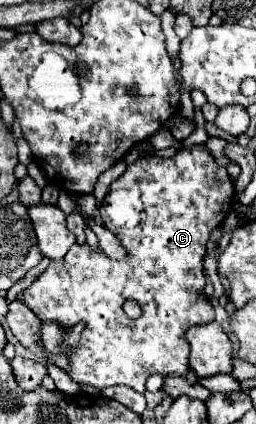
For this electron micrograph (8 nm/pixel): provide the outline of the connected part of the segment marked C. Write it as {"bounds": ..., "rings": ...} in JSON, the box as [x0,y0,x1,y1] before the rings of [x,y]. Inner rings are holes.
{"bounds":[18,145,234,393],"rings":[[[194,145],[194,147],[188,147],[188,149],[180,149],[176,151],[172,157],[164,159],[164,157],[142,157],[138,159],[136,163],[132,163],[122,177],[118,177],[116,181],[112,181],[106,197],[102,199],[100,203],[100,217],[102,217],[102,225],[114,233],[118,239],[120,239],[120,245],[124,247],[124,251],[128,253],[128,259],[124,261],[114,261],[114,259],[108,259],[100,247],[92,249],[90,245],[78,245],[74,243],[70,247],[70,251],[66,253],[64,259],[60,261],[50,261],[48,269],[26,289],[18,295],[18,301],[22,301],[28,309],[32,309],[42,321],[52,321],[56,323],[60,329],[70,329],[74,323],[72,321],[86,321],[86,329],[82,331],[80,335],[80,345],[74,353],[68,353],[68,361],[70,361],[70,367],[68,367],[68,375],[72,381],[80,383],[80,385],[92,385],[96,389],[104,389],[104,387],[110,387],[110,385],[128,385],[132,387],[134,391],[138,393],[144,393],[146,391],[146,379],[154,373],[158,375],[186,375],[188,373],[188,353],[190,353],[190,347],[184,339],[184,333],[192,327],[192,325],[202,325],[202,323],[210,323],[214,319],[214,307],[212,303],[208,301],[208,297],[204,295],[204,287],[206,287],[206,277],[204,277],[204,267],[202,267],[202,261],[204,261],[204,253],[206,253],[206,243],[210,239],[210,233],[222,225],[228,209],[230,209],[230,203],[234,199],[234,183],[230,179],[230,175],[226,177],[226,167],[218,167],[214,157],[210,155],[210,151],[204,147],[204,145]],[[126,299],[134,299],[140,309],[142,309],[142,315],[138,319],[130,319],[124,309],[122,309],[122,303]]]}

